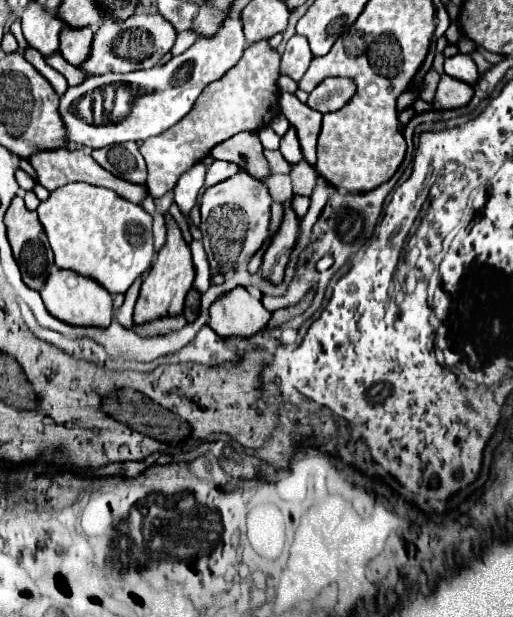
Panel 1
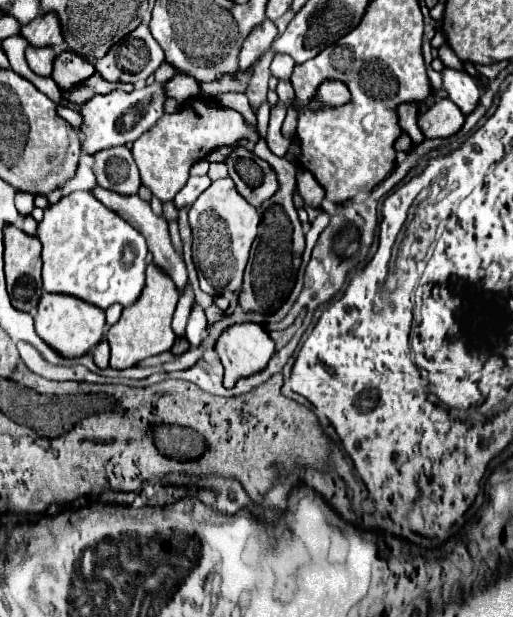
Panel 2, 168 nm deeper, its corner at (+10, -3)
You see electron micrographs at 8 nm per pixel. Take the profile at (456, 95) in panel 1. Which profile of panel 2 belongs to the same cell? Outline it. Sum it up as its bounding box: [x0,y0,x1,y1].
[418,98,464,138]

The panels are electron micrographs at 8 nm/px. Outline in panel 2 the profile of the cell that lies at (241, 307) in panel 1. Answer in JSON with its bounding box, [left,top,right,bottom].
[214,322,274,388]

